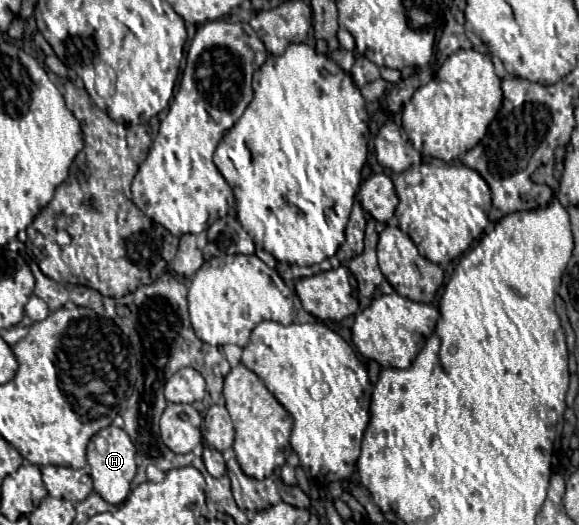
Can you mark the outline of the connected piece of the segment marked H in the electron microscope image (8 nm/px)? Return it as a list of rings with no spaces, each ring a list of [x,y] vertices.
[[[110,425],[91,439],[88,445],[88,465],[92,469],[90,475],[94,479],[94,491],[108,503],[120,505],[128,497],[130,483],[136,475],[136,447],[124,429]]]

